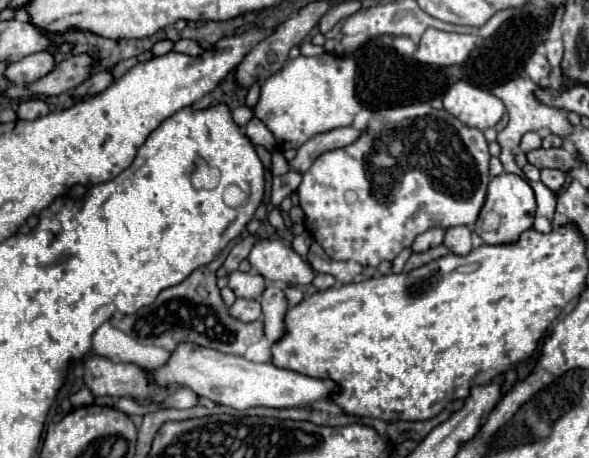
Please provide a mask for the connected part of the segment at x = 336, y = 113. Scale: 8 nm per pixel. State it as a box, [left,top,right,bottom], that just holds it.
[253,54,361,150]

